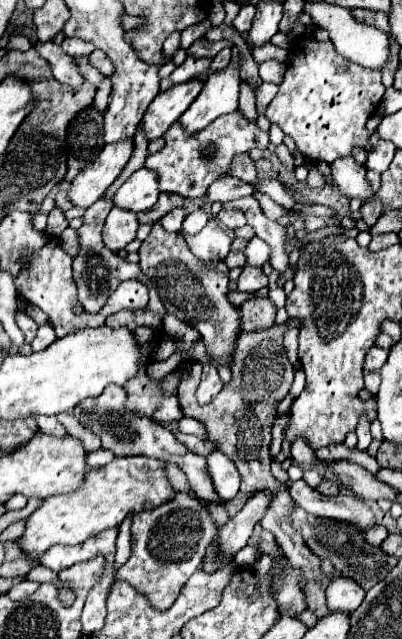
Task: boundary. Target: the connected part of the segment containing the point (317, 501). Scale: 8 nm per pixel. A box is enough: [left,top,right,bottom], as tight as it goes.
[289,479,375,533]

